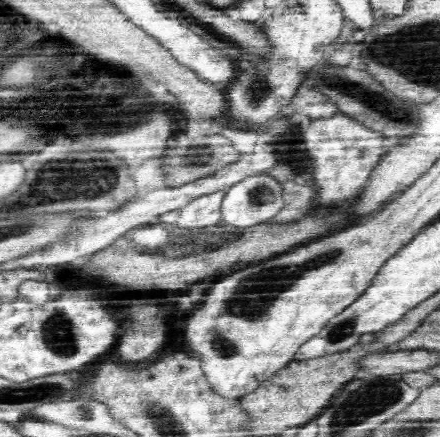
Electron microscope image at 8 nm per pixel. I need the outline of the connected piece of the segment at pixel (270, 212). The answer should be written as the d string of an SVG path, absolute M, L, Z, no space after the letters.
M268 173L257 174L242 179L233 184L226 191L221 204L221 215L223 224L235 227L248 228L263 224L273 219L284 206L282 184Z

